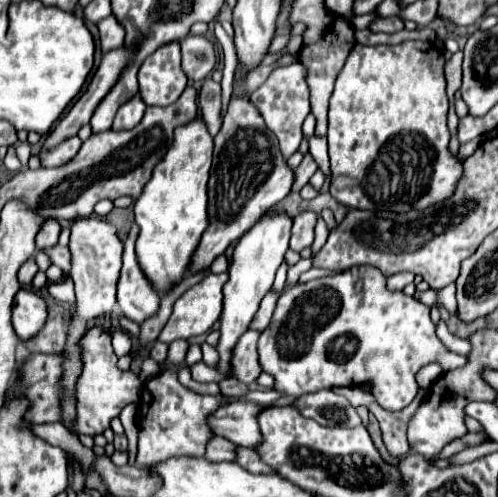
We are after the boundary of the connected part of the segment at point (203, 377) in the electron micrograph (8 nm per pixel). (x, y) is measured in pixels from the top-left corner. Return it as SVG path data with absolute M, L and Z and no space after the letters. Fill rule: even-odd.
M199 362L199 364L191 366L189 370L191 370L191 376L195 382L221 382L223 380L223 376L215 368L209 368L205 362Z

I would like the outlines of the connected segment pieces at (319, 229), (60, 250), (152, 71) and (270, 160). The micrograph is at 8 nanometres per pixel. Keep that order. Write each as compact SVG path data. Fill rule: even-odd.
M319 218L319 220L317 220L317 226L315 226L315 240L313 240L313 244L311 244L313 254L315 254L315 252L319 252L319 248L325 244L328 235L329 230L327 230L327 224Z
M51 246L51 248L45 248L43 250L49 258L51 258L51 262L55 264L55 266L59 266L61 270L65 270L65 272L69 272L69 262L71 262L71 254L69 254L69 248L65 248L65 246Z
M179 42L159 46L139 68L139 94L147 106L173 104L187 86L187 74L181 68Z
M247 98L231 100L219 134L215 136L213 168L209 178L209 228L193 256L191 272L207 268L215 256L253 228L261 216L281 202L291 190L293 170L283 160L277 138L267 130L259 112Z

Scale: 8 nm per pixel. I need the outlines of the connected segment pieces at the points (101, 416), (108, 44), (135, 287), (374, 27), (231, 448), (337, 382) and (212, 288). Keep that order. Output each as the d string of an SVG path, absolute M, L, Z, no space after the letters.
M95 324L93 328L85 330L85 334L79 340L81 346L81 374L79 374L79 382L75 384L75 432L77 434L101 434L109 428L111 418L119 416L119 412L131 404L131 402L139 402L141 398L141 380L129 370L129 372L121 372L117 368L117 356L113 352L111 346L111 334L101 326Z
M115 16L105 18L97 26L99 26L99 34L101 34L101 54L107 54L107 52L123 46L125 30L123 30L123 26L119 26Z
M133 224L129 238L125 242L123 268L117 284L117 304L125 318L143 324L147 318L159 312L159 294L151 288L149 280L139 270L135 258L135 238L137 238L137 226Z
M391 16L391 18L377 18L375 22L371 22L369 30L371 30L371 32L387 32L387 34L393 34L393 32L403 30L403 20L401 20L399 16Z
M213 436L207 442L205 458L211 460L211 462L231 462L231 460L235 460L235 444L225 440L225 438Z
M369 264L349 268L345 272L297 284L283 290L271 324L259 338L259 362L263 372L275 378L275 388L285 396L311 394L323 388L361 386L365 380L377 384L377 402L385 410L403 410L417 394L415 374L419 368L437 362L443 372L451 372L467 364L467 356L451 352L435 334L429 318L429 306L385 288L385 276Z
M209 274L205 276L199 284L191 286L175 304L173 304L173 314L169 318L169 322L165 324L165 328L159 334L159 340L165 344L171 344L173 340L187 340L191 336L201 336L207 330L211 330L211 326L219 320L221 316L221 288L227 282L229 274Z

